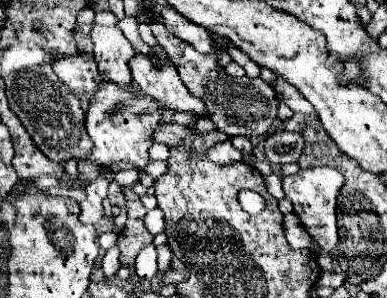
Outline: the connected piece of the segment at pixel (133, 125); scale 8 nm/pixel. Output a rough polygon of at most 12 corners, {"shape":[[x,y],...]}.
{"shape":[[104,83],[86,109],[90,155],[146,171],[162,123],[188,129],[194,115],[166,111],[138,85]]}

